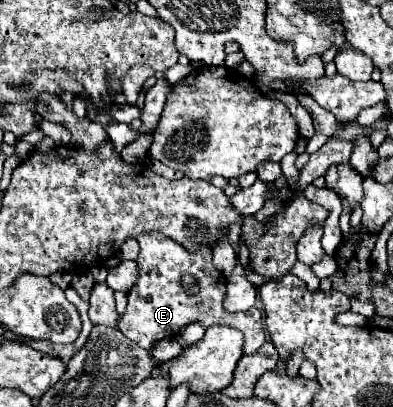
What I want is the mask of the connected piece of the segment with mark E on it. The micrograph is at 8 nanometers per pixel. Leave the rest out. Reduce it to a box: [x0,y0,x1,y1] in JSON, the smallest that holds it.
[118,232,266,354]

